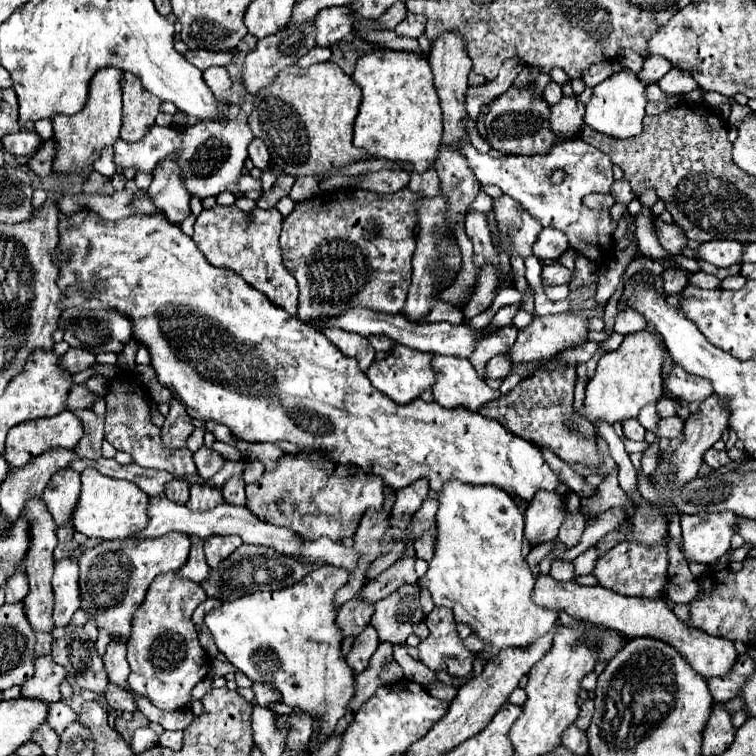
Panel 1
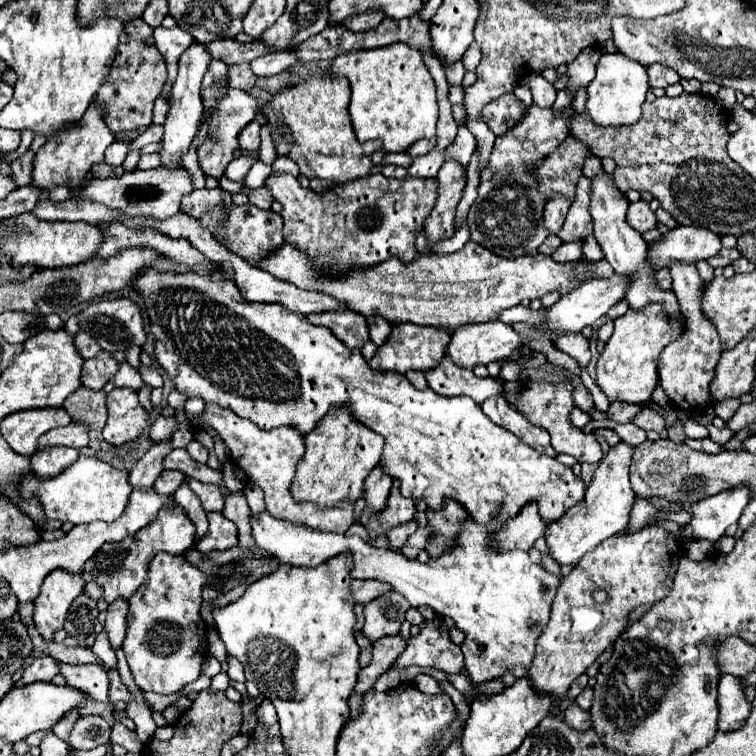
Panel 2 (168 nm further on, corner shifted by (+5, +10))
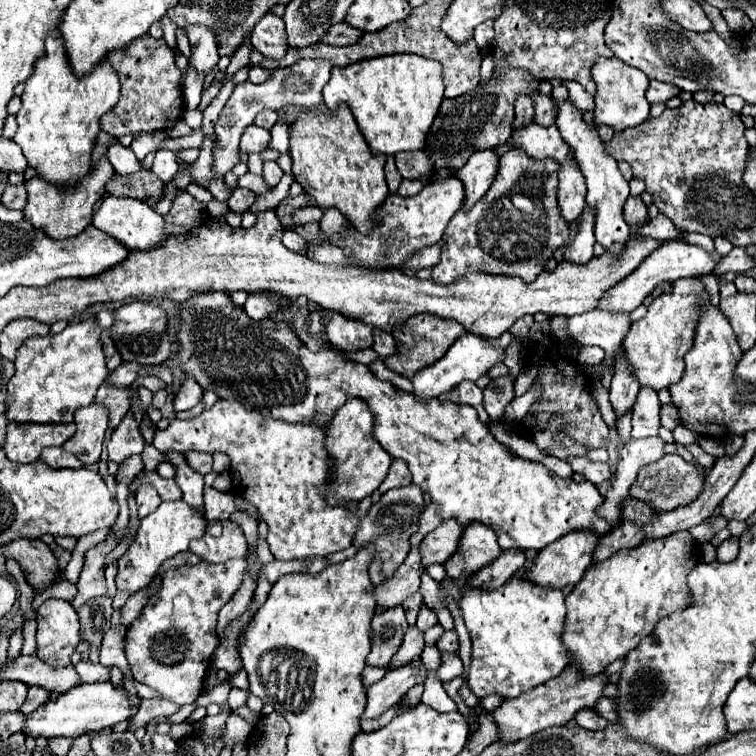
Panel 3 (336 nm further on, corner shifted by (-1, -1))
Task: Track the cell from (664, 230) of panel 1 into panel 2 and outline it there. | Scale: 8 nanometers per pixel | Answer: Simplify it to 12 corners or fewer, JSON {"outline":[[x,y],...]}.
{"outline":[[629,204],[627,224],[637,232],[657,228],[649,204]]}

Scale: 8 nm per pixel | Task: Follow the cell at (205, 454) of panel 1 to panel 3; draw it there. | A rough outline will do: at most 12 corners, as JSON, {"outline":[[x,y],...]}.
{"outline":[[187,453],[189,467],[207,475],[213,467],[209,453]]}

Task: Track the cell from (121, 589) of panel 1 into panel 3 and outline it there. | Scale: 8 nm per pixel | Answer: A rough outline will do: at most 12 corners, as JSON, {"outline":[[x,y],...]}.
{"outline":[[179,501],[141,519],[117,561],[117,589],[137,593],[189,551],[207,521]]}

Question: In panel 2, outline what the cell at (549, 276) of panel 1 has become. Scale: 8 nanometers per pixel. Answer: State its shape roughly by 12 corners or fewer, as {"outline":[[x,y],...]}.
{"outline":[[581,240],[563,242],[553,260],[573,262],[583,256]]}

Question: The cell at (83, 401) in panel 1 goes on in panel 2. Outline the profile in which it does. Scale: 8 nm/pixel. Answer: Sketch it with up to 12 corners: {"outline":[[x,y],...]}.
{"outline":[[101,350],[85,362],[81,382],[101,390],[117,370],[113,354]]}

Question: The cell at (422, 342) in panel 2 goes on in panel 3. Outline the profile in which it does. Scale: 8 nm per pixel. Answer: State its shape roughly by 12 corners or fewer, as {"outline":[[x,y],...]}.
{"outline":[[415,315],[391,335],[397,353],[383,359],[413,379],[437,363],[463,333],[451,319]]}

